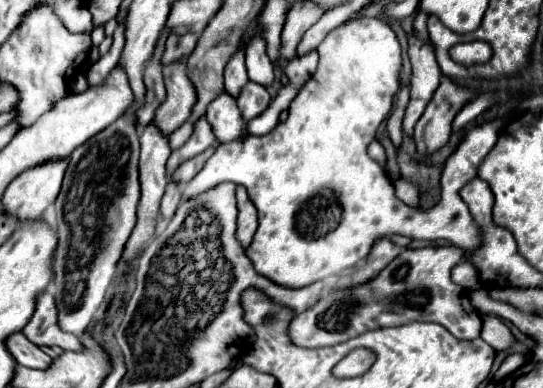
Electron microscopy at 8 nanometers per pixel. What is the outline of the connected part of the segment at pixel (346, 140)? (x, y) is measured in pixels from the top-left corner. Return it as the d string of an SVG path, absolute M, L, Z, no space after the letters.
M360 16L348 24L334 28L318 46L318 54L318 70L314 78L308 80L298 96L292 100L288 120L280 122L266 136L248 136L242 142L220 144L212 158L206 162L206 168L202 168L184 186L182 202L196 198L226 180L238 180L238 184L246 186L250 200L258 208L258 230L254 234L252 246L246 250L246 256L252 260L258 274L284 288L308 286L312 282L340 274L346 268L352 268L358 260L370 254L376 240L392 234L410 236L414 240L448 240L460 250L478 250L482 246L482 232L472 220L468 206L460 200L458 190L476 176L480 162L492 150L500 136L502 122L484 122L466 132L456 150L444 162L442 200L428 212L414 210L396 198L394 186L388 180L386 172L366 152L368 144L374 140L374 130L390 116L394 94L400 88L402 58L394 30L388 26L388 22L380 18Z

